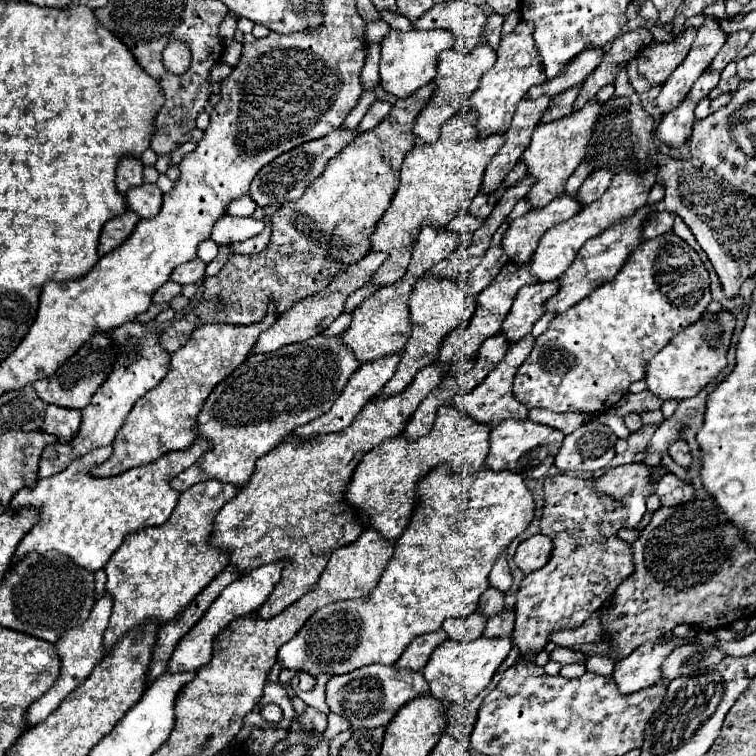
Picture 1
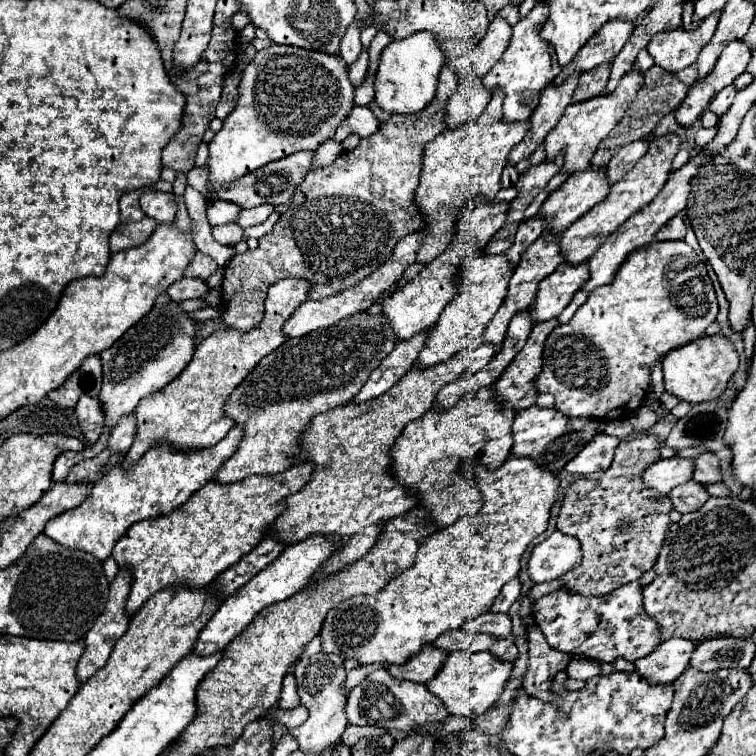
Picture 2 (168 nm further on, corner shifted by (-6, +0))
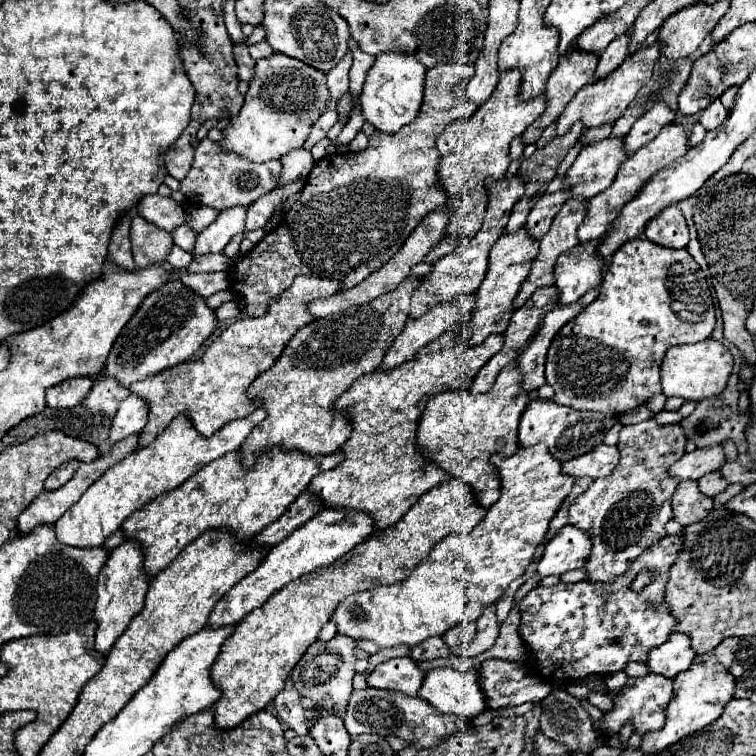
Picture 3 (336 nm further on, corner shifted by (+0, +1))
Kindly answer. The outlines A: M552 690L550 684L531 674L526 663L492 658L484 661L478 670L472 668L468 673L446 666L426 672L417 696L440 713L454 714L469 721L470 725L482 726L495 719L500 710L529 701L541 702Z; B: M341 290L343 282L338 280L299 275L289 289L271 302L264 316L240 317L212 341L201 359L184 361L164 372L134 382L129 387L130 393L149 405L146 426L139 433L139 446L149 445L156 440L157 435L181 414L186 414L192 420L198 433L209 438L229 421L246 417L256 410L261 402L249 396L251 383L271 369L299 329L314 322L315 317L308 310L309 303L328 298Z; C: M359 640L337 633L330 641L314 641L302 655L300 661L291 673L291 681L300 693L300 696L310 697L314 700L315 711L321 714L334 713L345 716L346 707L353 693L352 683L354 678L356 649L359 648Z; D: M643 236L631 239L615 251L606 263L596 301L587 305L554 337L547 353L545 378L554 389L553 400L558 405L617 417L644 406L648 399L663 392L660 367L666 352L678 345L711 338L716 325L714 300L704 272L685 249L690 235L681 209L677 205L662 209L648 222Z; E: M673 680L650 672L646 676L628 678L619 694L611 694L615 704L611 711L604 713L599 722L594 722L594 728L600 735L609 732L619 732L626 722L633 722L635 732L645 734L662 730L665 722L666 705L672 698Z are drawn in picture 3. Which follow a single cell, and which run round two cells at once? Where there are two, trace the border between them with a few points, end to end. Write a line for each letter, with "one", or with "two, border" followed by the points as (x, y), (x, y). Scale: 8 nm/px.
A: two, border (477, 670), (478, 681), (484, 693), (486, 704), (485, 709), (469, 721)
B: one
C: one
D: two, border (644, 237), (670, 248), (684, 248)
E: one

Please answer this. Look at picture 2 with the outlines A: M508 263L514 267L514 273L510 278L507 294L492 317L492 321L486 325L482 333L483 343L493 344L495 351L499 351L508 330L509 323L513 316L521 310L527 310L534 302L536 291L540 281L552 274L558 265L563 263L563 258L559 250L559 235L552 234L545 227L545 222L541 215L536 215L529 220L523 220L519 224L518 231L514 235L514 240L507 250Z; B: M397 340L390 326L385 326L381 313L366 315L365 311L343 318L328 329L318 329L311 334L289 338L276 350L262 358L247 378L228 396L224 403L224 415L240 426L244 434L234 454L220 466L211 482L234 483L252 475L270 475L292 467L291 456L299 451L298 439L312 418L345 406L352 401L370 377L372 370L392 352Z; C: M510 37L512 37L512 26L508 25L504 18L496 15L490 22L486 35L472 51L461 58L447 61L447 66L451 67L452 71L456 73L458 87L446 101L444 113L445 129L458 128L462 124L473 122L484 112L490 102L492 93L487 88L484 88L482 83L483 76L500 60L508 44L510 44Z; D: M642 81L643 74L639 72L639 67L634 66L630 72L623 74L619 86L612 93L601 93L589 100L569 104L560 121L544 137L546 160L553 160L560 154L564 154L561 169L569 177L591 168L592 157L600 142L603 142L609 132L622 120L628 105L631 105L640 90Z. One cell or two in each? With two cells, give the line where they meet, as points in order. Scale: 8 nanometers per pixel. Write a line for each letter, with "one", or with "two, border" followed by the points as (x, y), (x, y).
A: two, border (546, 228), (521, 254), (515, 267)
B: one
C: one
D: one

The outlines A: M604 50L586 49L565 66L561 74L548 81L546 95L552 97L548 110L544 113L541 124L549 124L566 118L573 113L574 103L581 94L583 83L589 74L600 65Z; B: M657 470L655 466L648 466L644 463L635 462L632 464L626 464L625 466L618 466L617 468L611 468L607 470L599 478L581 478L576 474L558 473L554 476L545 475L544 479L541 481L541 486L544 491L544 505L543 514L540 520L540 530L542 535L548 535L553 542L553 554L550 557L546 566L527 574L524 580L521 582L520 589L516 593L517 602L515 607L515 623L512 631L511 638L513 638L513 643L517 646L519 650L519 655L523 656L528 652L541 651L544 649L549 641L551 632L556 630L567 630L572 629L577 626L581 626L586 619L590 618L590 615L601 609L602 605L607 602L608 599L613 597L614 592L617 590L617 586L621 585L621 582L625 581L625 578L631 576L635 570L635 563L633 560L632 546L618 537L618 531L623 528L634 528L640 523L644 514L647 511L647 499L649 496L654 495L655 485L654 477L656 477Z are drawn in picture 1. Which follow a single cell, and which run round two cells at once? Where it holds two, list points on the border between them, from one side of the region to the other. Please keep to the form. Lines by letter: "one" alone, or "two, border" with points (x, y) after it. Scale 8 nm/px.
A: two, border (582, 83), (579, 82), (576, 85), (572, 85), (552, 97)
B: two, border (595, 478), (594, 487), (611, 495), (625, 509), (626, 518), (623, 521), (624, 526)

